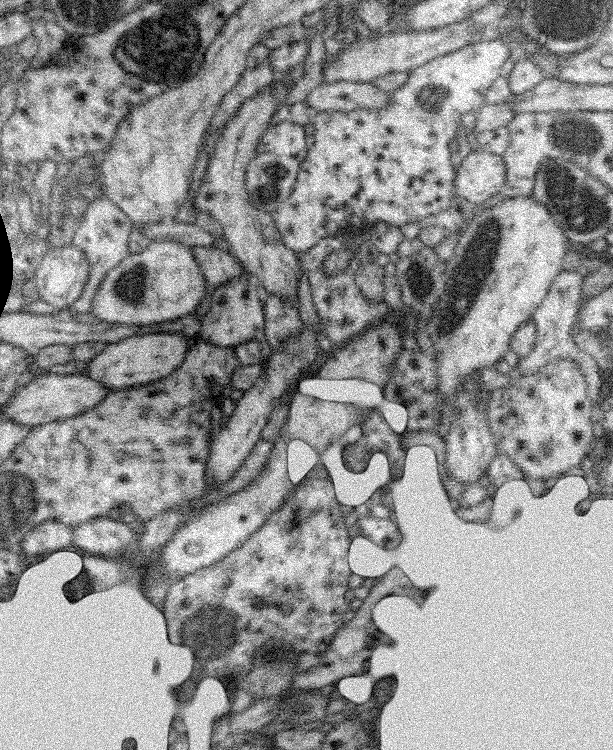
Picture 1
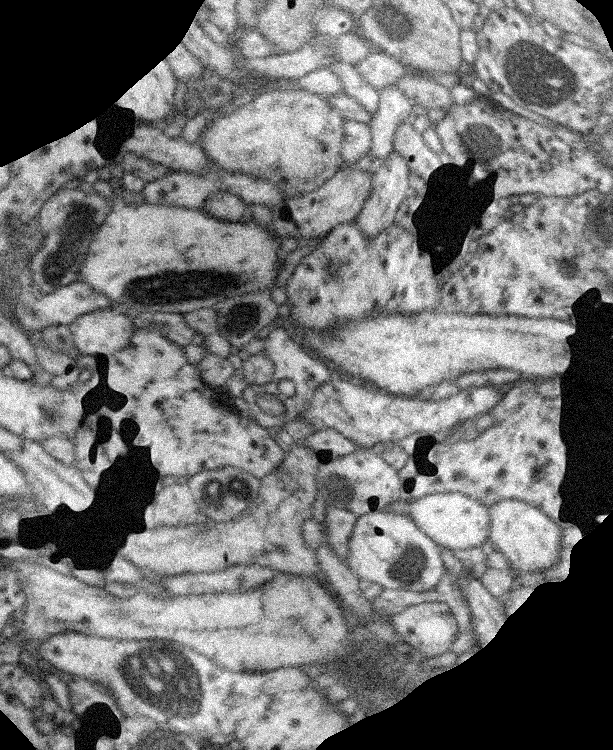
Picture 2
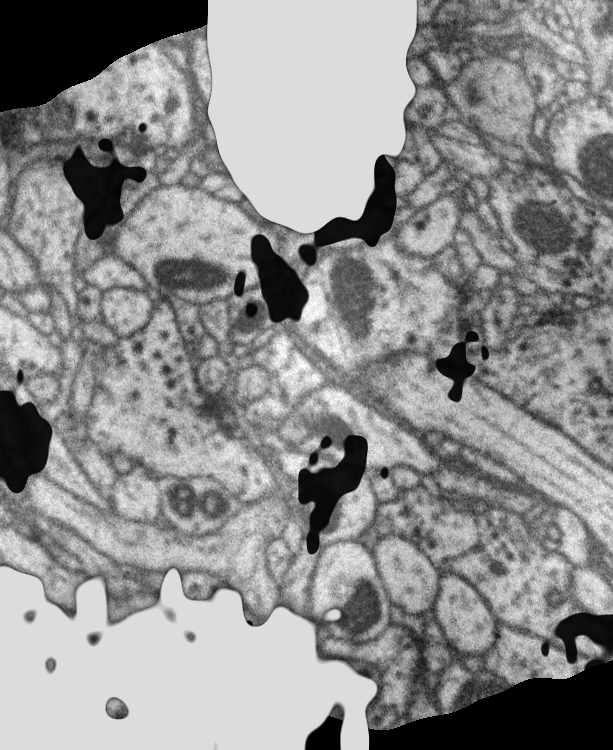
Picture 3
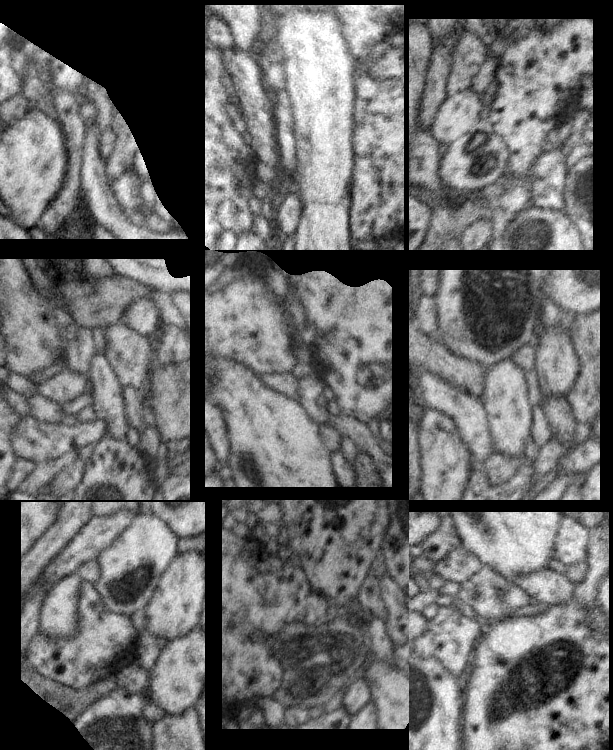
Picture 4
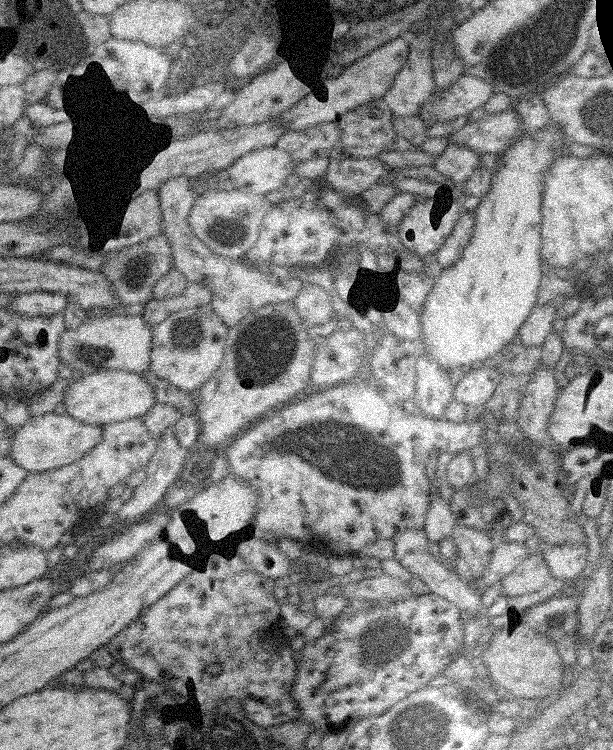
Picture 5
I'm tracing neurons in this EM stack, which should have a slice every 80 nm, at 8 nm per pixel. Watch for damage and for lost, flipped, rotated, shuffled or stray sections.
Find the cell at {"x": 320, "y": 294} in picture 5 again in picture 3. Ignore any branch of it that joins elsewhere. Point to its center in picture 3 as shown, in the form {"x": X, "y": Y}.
{"x": 252, "y": 383}

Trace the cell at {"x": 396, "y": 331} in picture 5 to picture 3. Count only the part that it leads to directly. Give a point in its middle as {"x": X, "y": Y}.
{"x": 215, "y": 317}

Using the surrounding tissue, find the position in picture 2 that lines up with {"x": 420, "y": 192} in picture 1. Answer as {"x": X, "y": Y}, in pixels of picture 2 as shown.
{"x": 151, "y": 366}

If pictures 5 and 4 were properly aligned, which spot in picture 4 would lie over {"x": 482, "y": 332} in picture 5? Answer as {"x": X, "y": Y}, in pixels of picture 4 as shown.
{"x": 304, "y": 477}

